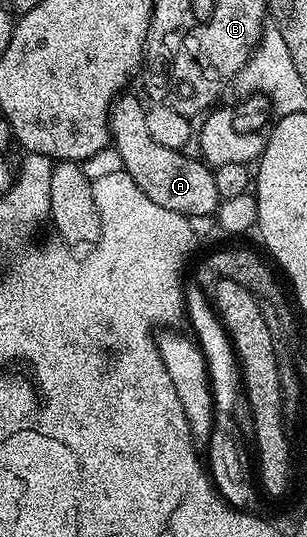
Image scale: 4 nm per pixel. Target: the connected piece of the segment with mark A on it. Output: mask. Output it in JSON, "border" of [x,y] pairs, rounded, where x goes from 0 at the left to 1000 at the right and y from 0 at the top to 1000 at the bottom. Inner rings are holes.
{"border":[[[417,177],[378,181],[365,192],[365,210],[352,216],[358,268],[394,289],[401,318],[417,320],[423,331],[450,339],[463,361],[515,376],[515,384],[541,384],[541,391],[567,391],[616,406],[687,404],[720,376],[694,315],[661,296],[635,289],[609,291],[609,281],[544,276],[502,264],[502,257],[489,257],[489,235],[476,235],[482,210],[472,196],[456,196],[450,181]]]}

